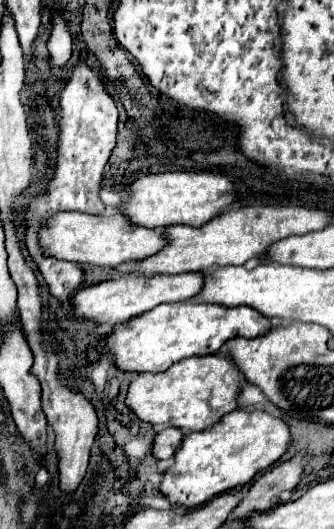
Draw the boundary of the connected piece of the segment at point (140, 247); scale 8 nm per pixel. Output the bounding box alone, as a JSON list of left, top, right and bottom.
[40,212,168,268]

